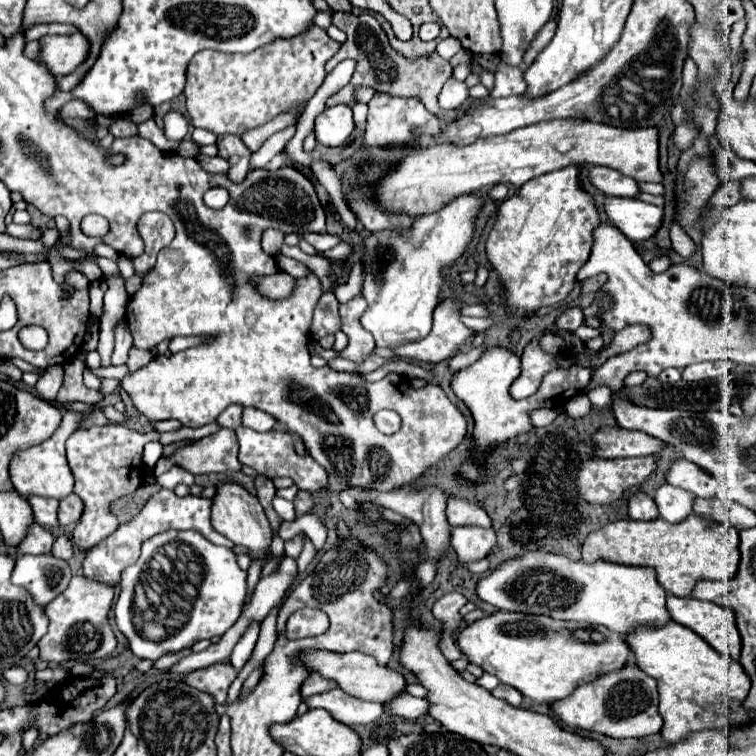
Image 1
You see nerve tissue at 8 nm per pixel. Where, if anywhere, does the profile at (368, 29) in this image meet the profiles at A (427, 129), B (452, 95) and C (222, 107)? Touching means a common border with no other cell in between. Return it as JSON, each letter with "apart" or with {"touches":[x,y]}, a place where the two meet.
{"A":{"touches":[412,97]},"B":{"touches":[437,98]},"C":{"touches":[331,58]}}

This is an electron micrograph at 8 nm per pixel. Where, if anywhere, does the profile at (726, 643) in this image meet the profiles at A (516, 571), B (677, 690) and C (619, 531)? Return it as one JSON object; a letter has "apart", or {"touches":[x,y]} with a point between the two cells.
{"A":{"touches":[667,608]},"B":{"touches":[704,640]},"C":{"touches":[676,595]}}

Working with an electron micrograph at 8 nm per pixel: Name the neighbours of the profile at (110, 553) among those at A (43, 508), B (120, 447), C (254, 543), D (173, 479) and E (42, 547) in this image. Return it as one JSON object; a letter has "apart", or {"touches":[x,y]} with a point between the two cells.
{"A":"apart","B":{"touches":[103,538]},"C":{"touches":[216,529]},"D":{"touches":[166,488]},"E":"apart"}

